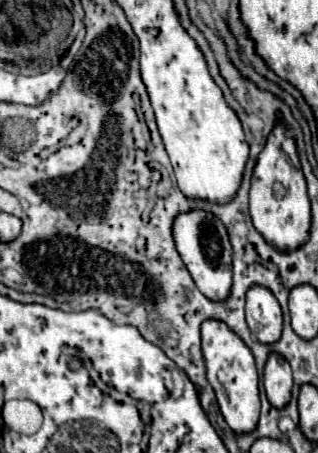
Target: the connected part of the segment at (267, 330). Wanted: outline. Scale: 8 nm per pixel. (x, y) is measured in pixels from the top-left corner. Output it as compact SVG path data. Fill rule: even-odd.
M251 287L247 291L245 313L247 313L247 325L259 343L279 341L283 329L281 307L269 289Z

